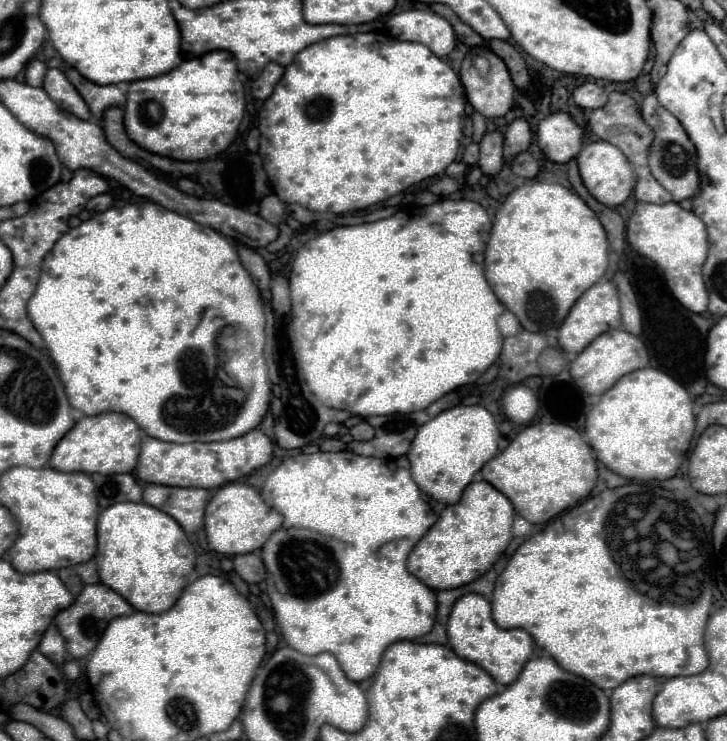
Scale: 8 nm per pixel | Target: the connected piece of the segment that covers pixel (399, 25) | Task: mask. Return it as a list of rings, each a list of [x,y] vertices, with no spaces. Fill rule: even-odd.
[[[405,10],[393,14],[385,26],[393,38],[421,42],[439,58],[447,56],[455,48],[453,26],[431,10]]]

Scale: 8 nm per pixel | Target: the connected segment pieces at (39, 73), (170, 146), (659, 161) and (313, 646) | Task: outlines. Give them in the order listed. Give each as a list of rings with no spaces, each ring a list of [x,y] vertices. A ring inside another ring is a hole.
[[[31,60],[25,68],[25,82],[31,86],[41,86],[47,72],[47,64],[41,60]]]
[[[219,50],[193,60],[185,60],[163,76],[131,82],[127,92],[127,104],[125,104],[125,130],[135,144],[139,144],[149,152],[175,158],[175,160],[209,160],[209,158],[216,158],[229,148],[244,113],[245,88],[237,78],[237,62],[235,58],[231,58],[231,54]],[[149,102],[155,102],[161,110],[161,116],[157,122],[151,122],[145,116],[145,108]]]
[[[647,94],[643,98],[641,114],[643,114],[643,118],[647,118],[647,124],[651,124],[655,130],[655,142],[653,142],[651,154],[649,154],[651,174],[657,178],[657,182],[663,188],[667,188],[671,192],[673,202],[681,202],[681,200],[687,200],[687,198],[693,198],[695,194],[699,194],[697,152],[695,152],[695,146],[689,140],[685,128],[681,126],[681,122],[659,104],[655,94]]]
[[[349,450],[343,452],[315,452],[315,454],[297,454],[291,456],[287,460],[283,460],[265,480],[263,488],[261,488],[261,496],[267,502],[267,506],[279,510],[279,514],[283,514],[282,527],[271,534],[271,538],[263,544],[261,548],[261,558],[263,564],[267,568],[267,594],[271,598],[273,604],[273,612],[275,612],[275,620],[283,632],[283,640],[299,650],[301,654],[319,654],[319,652],[331,652],[341,670],[345,672],[345,676],[353,682],[361,682],[367,680],[375,674],[381,656],[385,652],[385,648],[389,644],[393,644],[395,640],[415,640],[423,634],[427,634],[433,624],[435,624],[435,616],[437,616],[437,604],[435,604],[435,592],[425,586],[423,582],[419,582],[419,578],[415,578],[413,574],[407,572],[407,556],[413,550],[413,546],[419,542],[419,538],[435,524],[437,516],[433,514],[431,506],[423,500],[419,486],[413,482],[411,472],[397,466],[395,460],[391,458],[367,458],[367,456],[359,456],[353,454]],[[311,532],[317,532],[317,536],[321,538],[311,538]],[[329,540],[339,540],[339,548],[337,550],[329,550]]]

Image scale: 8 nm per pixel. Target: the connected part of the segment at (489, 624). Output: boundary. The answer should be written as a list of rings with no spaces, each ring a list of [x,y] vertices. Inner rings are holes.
[[[465,594],[463,598],[459,598],[449,614],[446,629],[448,644],[453,651],[463,660],[475,662],[477,666],[487,670],[487,674],[491,674],[491,678],[503,686],[515,682],[533,652],[533,638],[525,630],[503,630],[493,622],[491,604],[481,594]]]

